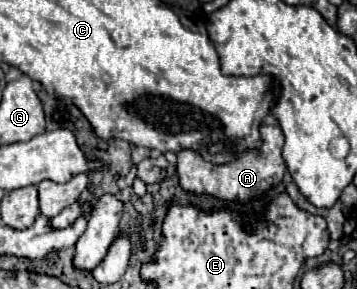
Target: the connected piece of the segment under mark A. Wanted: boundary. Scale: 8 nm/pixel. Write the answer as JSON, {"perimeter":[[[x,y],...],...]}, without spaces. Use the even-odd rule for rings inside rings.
{"perimeter":[[[261,126],[261,138],[263,144],[257,150],[249,150],[243,152],[241,156],[237,156],[233,162],[225,164],[225,166],[217,166],[211,162],[205,162],[197,152],[193,150],[181,150],[177,154],[177,176],[179,176],[179,186],[185,192],[191,194],[209,194],[215,196],[219,200],[225,202],[249,202],[249,200],[259,200],[263,198],[273,186],[277,186],[279,182],[283,182],[285,178],[285,162],[281,156],[281,148],[283,148],[283,132],[279,126]]]}

